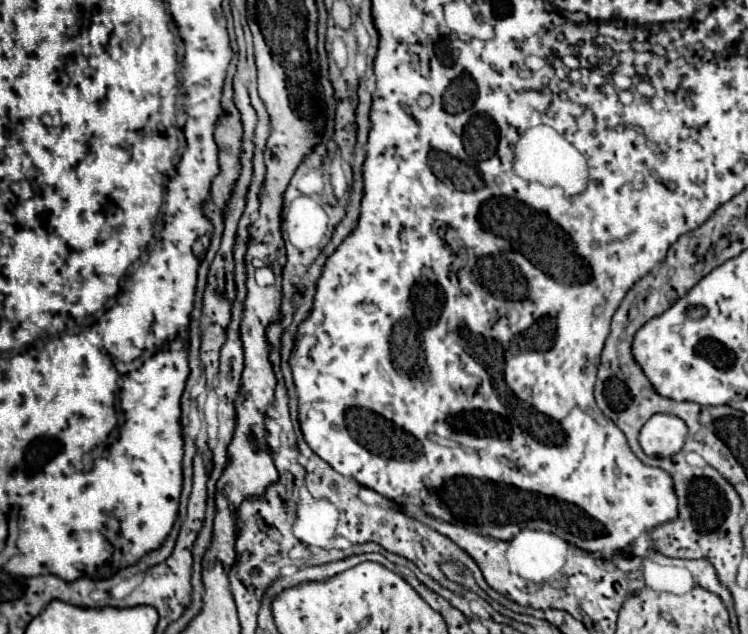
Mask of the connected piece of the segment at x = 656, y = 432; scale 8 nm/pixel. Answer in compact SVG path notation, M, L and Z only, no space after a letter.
M655 414L641 428L639 444L649 456L673 456L683 448L687 438L687 424L679 416Z

